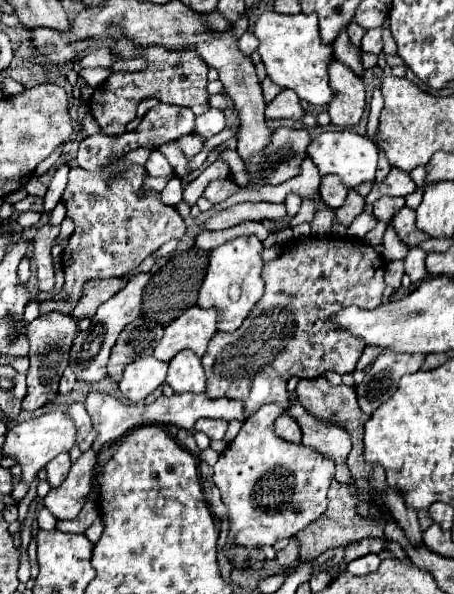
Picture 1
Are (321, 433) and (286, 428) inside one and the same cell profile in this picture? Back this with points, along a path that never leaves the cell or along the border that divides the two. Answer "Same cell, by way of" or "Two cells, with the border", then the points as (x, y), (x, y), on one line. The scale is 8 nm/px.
Two cells, with the border (285, 414), (289, 415), (299, 425), (300, 431), (302, 432), (301, 443)

